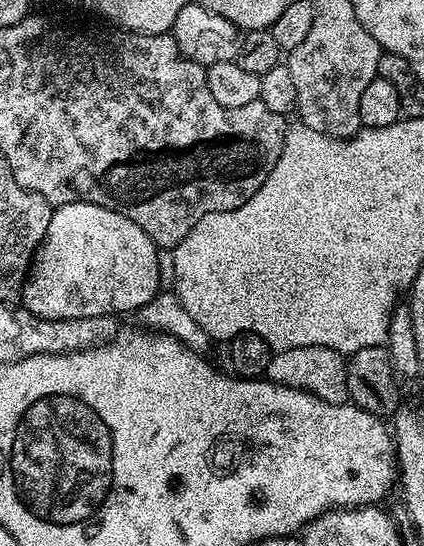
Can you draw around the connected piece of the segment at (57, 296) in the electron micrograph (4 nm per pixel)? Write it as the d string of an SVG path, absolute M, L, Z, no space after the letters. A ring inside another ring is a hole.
M86 200L59 205L52 213L50 226L36 255L32 257L28 279L22 289L23 307L43 320L81 320L99 316L115 318L119 312L139 313L161 291L159 254L158 245L120 212Z

